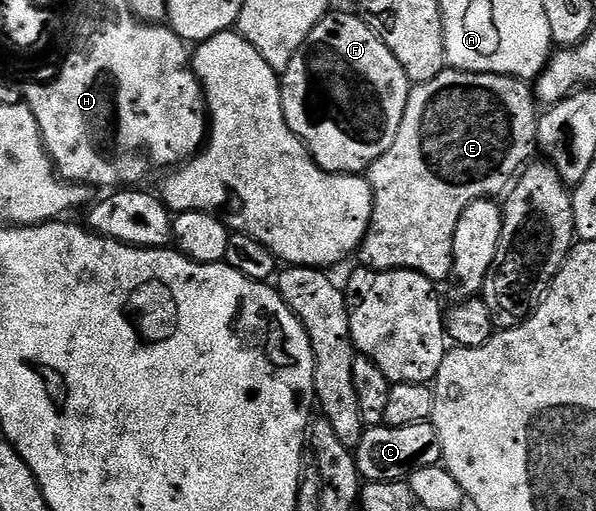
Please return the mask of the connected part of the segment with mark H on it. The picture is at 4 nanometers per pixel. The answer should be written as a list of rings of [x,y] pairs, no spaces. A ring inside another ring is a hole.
[[[131,18],[129,22],[130,25],[110,25],[110,39],[102,39],[102,35],[98,35],[98,39],[94,39],[94,43],[90,43],[90,47],[86,47],[86,63],[70,63],[70,67],[66,67],[66,71],[58,67],[56,73],[62,76],[62,79],[66,79],[66,83],[57,83],[54,78],[51,78],[46,83],[30,83],[24,87],[24,102],[32,109],[36,121],[40,125],[42,140],[54,163],[54,170],[67,183],[85,183],[94,189],[97,187],[130,189],[135,185],[145,184],[142,182],[152,178],[157,171],[166,173],[185,163],[187,159],[202,150],[208,138],[206,96],[202,94],[202,86],[198,84],[198,78],[194,76],[192,55],[188,50],[186,40],[181,39],[169,25],[142,23],[135,18]],[[94,47],[98,47],[98,51],[102,51],[102,47],[106,47],[106,51],[102,51],[102,55],[98,55],[98,51],[94,51]]]

